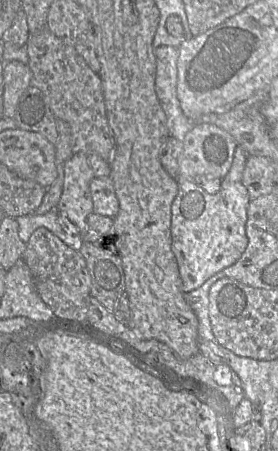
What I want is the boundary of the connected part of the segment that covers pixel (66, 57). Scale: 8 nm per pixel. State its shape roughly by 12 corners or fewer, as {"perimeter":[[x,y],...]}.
{"perimeter":[[47,27],[29,33],[30,86],[69,125],[72,153],[110,162],[100,76]]}

